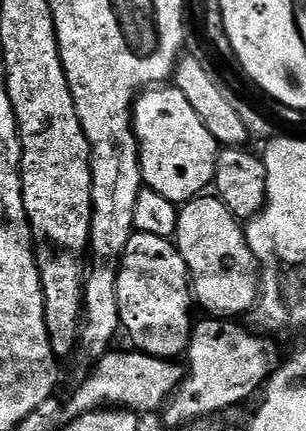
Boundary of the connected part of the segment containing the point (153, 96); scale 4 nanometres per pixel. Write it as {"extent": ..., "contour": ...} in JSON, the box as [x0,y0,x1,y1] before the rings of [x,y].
{"extent":[133,86,219,206],"contour":[[[154,86],[137,97],[133,105],[133,132],[137,136],[137,148],[141,151],[141,178],[144,187],[163,194],[163,198],[180,206],[189,200],[194,200],[196,196],[202,195],[208,189],[205,187],[210,187],[213,184],[213,175],[217,173],[217,154],[219,151],[217,139],[213,137],[211,130],[207,130],[207,126],[203,126],[203,118],[199,118],[199,114],[195,114],[195,110],[191,110],[191,102],[187,102],[187,98],[183,98],[183,94],[176,86]]]}

